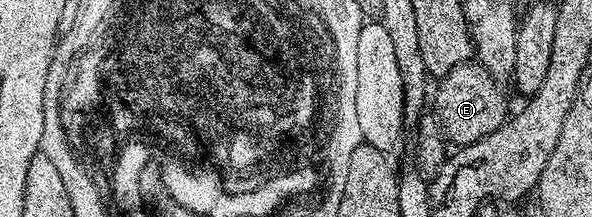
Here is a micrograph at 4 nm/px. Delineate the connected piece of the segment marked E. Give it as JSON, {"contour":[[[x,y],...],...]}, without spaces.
{"contour":[[[473,60],[452,67],[452,71],[448,71],[448,75],[444,75],[437,85],[438,94],[435,97],[433,94],[432,105],[438,108],[436,113],[447,142],[455,146],[471,145],[484,139],[508,119],[503,86],[490,77],[485,67]]]}

